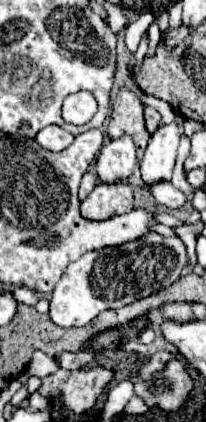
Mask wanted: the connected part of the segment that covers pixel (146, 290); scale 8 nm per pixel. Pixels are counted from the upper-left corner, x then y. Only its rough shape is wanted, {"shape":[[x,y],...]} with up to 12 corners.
{"shape":[[179,236],[85,252],[49,300],[81,328],[181,278]]}

